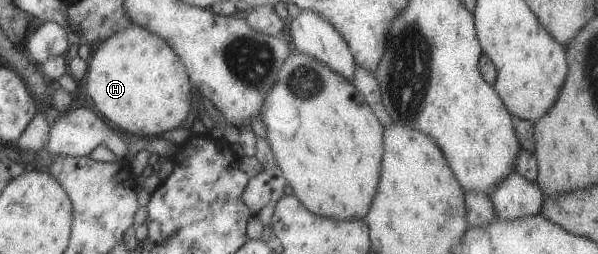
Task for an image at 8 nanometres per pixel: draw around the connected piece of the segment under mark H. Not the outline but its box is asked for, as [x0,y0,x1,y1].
[82,25,194,138]

